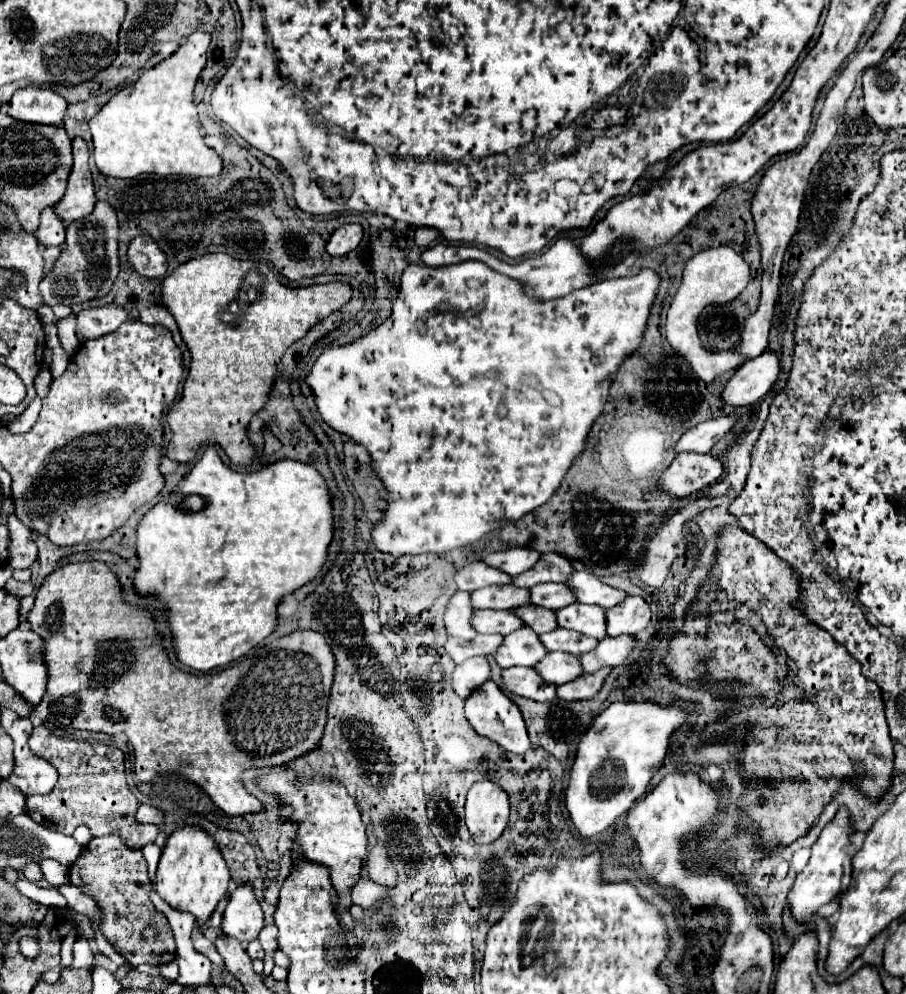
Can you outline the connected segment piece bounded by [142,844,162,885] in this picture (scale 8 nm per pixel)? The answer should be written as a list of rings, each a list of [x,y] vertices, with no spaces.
[[[148,844],[142,848],[142,854],[146,858],[146,864],[148,864],[148,876],[150,876],[150,884],[154,885],[156,880],[156,864],[160,860],[160,852],[162,848],[156,846],[156,844]]]

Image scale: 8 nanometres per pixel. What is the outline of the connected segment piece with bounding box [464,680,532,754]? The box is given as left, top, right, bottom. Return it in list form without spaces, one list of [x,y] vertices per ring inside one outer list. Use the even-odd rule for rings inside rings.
[[[492,680],[484,682],[480,688],[476,688],[476,690],[466,698],[464,714],[466,714],[466,720],[470,722],[472,730],[474,730],[478,736],[484,736],[484,738],[494,740],[498,746],[502,746],[502,748],[508,750],[508,752],[524,754],[524,752],[532,746],[520,710],[516,708],[516,704],[512,704],[512,700],[510,700]]]

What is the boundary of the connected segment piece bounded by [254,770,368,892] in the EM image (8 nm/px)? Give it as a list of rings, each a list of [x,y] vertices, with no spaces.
[[[280,770],[262,774],[254,780],[264,792],[278,798],[278,808],[290,808],[292,814],[284,814],[286,822],[298,824],[290,854],[296,858],[298,854],[310,862],[324,864],[330,872],[332,886],[336,892],[350,890],[360,880],[360,868],[366,854],[366,826],[362,824],[360,810],[356,800],[346,794],[346,788],[334,780],[326,778],[320,772],[312,772],[310,776],[302,776],[292,770]]]

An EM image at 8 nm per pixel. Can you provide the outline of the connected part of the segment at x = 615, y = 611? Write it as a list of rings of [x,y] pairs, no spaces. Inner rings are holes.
[[[626,596],[616,608],[606,610],[606,634],[622,636],[644,630],[650,624],[650,606],[640,596]]]

